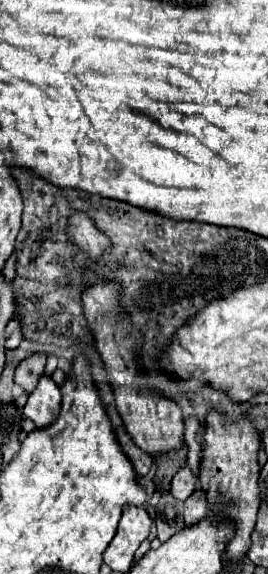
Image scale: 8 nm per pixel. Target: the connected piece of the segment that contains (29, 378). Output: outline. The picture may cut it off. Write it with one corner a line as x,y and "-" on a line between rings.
32,355
26,361
22,361
16,367
16,385
24,389
24,393
32,393
38,385
38,379
44,375
44,365
46,365
46,355

